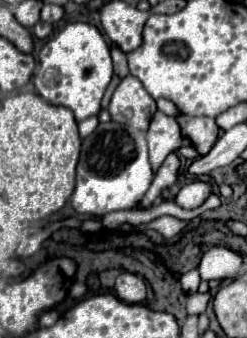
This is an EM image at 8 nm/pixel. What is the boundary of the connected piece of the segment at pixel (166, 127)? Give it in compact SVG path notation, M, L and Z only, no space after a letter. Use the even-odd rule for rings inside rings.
M157 111L151 117L149 129L147 129L147 143L149 143L149 159L151 167L157 173L157 169L163 165L169 153L179 149L181 145L189 145L185 137L179 133L179 125L173 117Z

